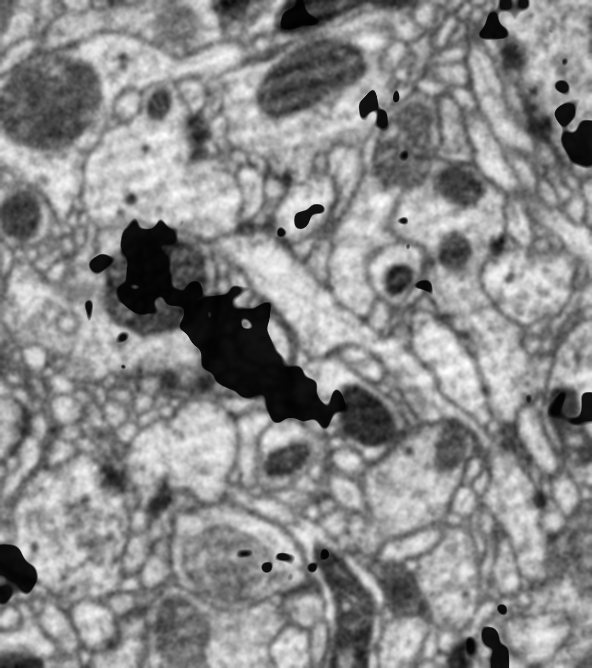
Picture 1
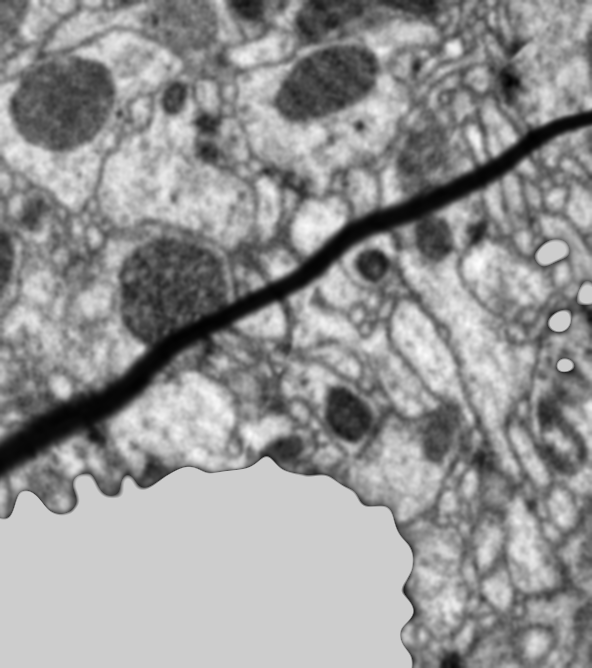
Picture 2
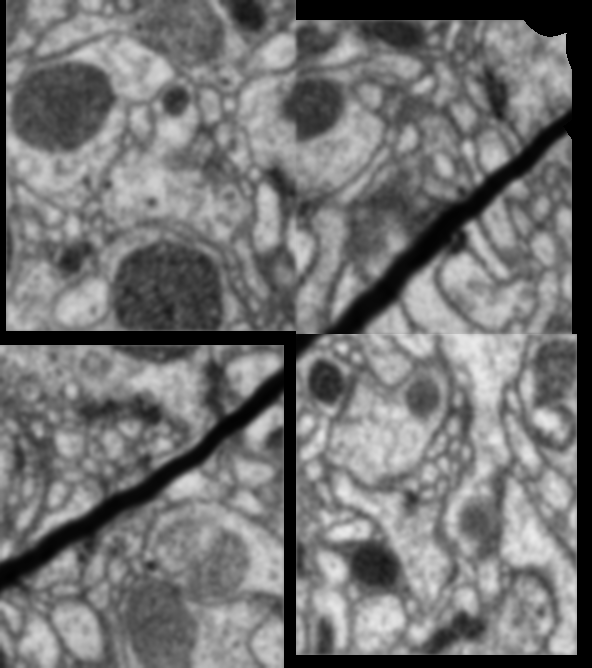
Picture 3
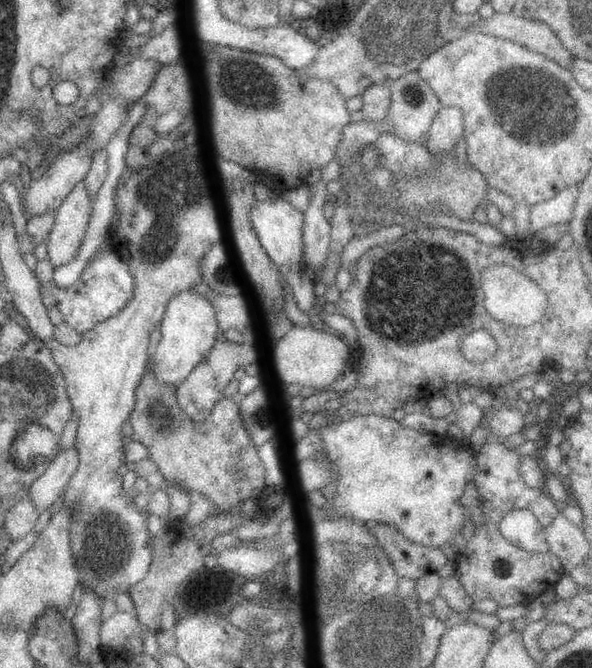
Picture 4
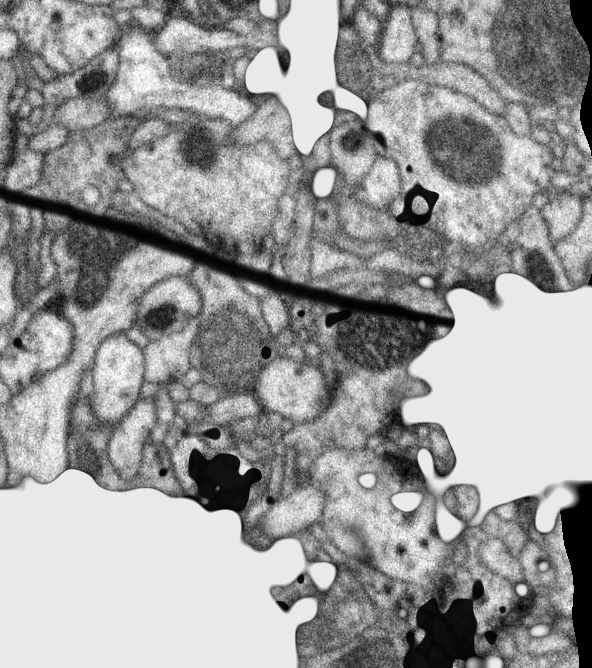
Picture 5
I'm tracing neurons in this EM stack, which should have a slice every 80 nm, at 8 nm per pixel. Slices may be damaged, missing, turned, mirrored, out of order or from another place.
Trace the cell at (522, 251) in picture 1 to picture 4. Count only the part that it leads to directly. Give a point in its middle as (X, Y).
(104, 289)

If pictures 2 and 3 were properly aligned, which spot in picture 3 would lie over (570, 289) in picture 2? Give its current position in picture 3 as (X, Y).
(556, 303)

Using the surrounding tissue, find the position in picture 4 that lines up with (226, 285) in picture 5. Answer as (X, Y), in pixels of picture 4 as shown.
(255, 257)

